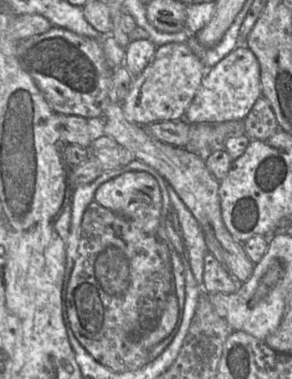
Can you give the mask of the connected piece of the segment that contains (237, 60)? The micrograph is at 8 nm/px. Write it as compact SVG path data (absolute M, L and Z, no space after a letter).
M239 44L216 65L207 68L201 85L184 114L184 119L192 124L218 124L234 120L243 121L261 96L259 62L246 45Z

